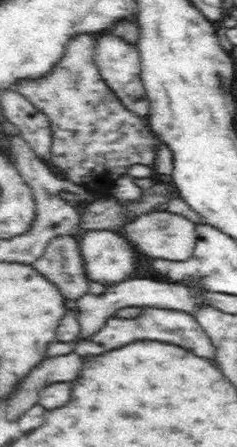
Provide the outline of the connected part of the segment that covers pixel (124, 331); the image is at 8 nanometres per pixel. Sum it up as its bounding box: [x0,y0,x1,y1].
[75,307,215,359]

